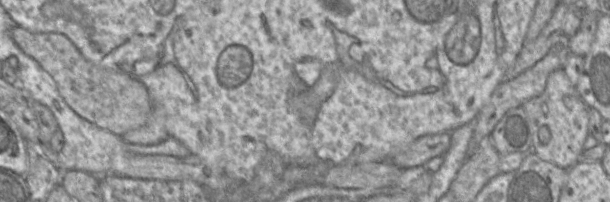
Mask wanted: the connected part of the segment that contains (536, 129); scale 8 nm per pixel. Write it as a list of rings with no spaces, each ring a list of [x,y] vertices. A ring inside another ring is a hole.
[[[557,69],[547,78],[542,95],[526,101],[525,111],[532,136],[532,151],[542,160],[569,170],[577,163],[589,133],[589,109],[564,70]]]

